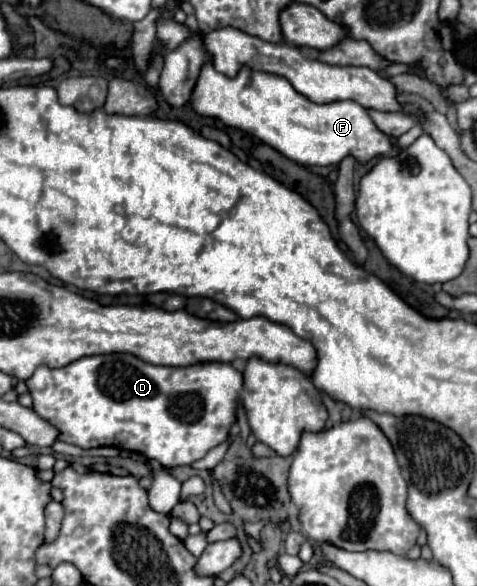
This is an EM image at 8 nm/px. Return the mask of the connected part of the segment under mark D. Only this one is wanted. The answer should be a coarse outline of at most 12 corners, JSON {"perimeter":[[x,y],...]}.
{"perimeter":[[128,353],[38,367],[60,441],[192,465],[226,441],[244,377]]}

